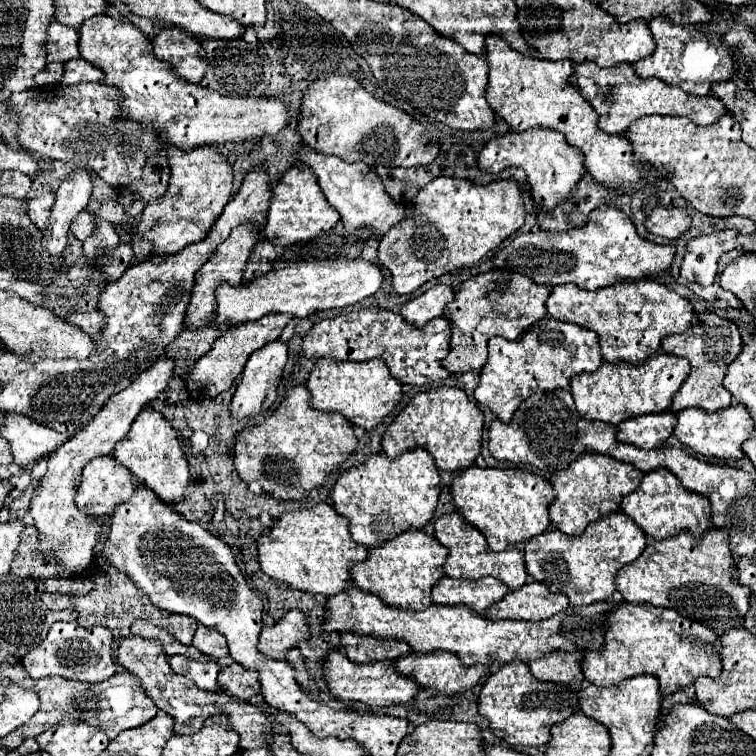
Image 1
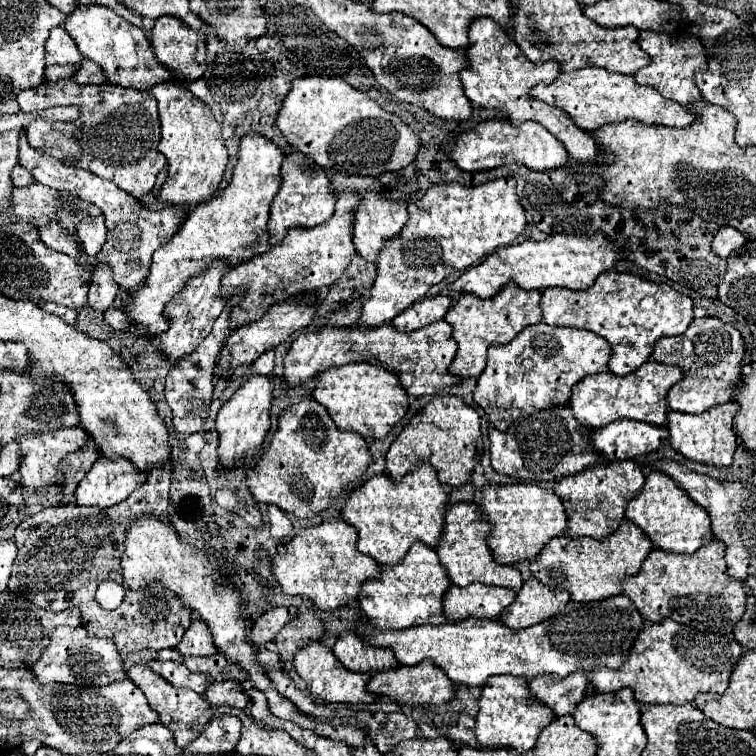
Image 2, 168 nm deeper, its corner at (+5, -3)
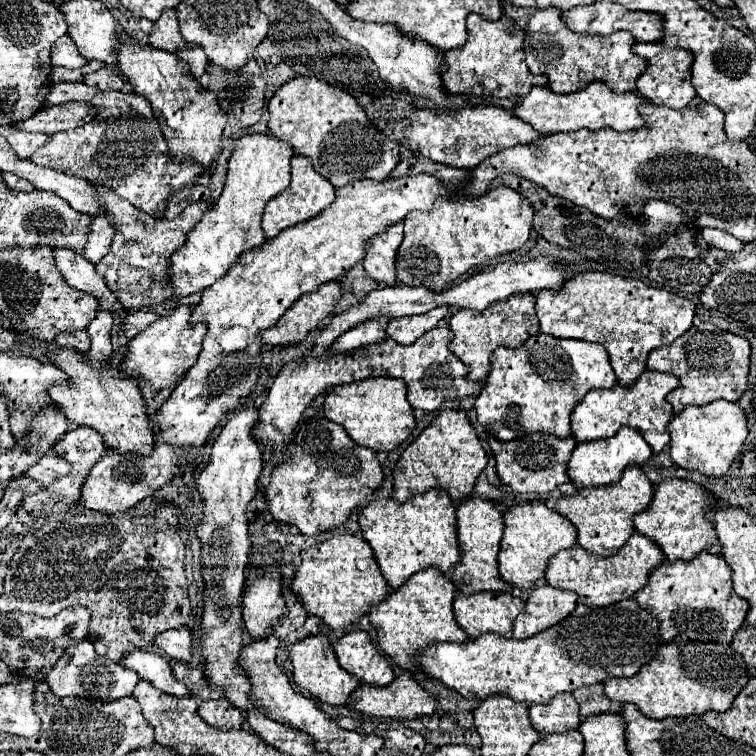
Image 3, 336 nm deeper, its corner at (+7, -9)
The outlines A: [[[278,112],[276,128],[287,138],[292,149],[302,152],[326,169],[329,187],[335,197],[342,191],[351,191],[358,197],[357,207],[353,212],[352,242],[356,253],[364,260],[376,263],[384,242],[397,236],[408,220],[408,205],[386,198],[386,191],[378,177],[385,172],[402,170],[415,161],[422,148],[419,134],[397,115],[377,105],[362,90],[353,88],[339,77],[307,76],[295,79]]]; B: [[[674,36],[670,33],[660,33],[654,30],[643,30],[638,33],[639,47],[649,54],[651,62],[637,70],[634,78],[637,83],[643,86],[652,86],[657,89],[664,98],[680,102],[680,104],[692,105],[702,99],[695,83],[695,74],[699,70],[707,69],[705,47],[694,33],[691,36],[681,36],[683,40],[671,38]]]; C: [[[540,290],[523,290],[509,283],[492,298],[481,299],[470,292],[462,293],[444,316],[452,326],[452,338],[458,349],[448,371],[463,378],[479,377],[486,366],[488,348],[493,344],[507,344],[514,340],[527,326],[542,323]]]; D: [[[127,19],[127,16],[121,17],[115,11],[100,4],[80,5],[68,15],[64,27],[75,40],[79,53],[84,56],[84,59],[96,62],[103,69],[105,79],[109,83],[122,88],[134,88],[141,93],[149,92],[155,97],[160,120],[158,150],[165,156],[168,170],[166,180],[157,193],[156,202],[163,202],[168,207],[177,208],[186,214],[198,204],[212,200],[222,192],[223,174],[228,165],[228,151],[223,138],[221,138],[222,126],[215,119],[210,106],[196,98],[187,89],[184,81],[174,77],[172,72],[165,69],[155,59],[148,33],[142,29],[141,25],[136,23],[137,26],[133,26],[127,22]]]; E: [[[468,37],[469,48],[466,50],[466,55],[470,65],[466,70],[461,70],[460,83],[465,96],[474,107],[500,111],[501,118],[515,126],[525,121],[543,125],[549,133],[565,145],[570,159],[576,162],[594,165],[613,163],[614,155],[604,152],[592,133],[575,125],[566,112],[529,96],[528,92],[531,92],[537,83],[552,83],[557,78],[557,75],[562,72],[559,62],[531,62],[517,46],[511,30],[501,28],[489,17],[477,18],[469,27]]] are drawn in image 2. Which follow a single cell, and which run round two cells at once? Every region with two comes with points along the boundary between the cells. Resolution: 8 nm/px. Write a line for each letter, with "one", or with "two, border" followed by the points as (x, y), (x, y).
A: two, border (326, 169), (334, 168), (347, 173), (377, 177)
B: one
C: one
D: two, border (174, 77), (160, 81), (149, 92)
E: one

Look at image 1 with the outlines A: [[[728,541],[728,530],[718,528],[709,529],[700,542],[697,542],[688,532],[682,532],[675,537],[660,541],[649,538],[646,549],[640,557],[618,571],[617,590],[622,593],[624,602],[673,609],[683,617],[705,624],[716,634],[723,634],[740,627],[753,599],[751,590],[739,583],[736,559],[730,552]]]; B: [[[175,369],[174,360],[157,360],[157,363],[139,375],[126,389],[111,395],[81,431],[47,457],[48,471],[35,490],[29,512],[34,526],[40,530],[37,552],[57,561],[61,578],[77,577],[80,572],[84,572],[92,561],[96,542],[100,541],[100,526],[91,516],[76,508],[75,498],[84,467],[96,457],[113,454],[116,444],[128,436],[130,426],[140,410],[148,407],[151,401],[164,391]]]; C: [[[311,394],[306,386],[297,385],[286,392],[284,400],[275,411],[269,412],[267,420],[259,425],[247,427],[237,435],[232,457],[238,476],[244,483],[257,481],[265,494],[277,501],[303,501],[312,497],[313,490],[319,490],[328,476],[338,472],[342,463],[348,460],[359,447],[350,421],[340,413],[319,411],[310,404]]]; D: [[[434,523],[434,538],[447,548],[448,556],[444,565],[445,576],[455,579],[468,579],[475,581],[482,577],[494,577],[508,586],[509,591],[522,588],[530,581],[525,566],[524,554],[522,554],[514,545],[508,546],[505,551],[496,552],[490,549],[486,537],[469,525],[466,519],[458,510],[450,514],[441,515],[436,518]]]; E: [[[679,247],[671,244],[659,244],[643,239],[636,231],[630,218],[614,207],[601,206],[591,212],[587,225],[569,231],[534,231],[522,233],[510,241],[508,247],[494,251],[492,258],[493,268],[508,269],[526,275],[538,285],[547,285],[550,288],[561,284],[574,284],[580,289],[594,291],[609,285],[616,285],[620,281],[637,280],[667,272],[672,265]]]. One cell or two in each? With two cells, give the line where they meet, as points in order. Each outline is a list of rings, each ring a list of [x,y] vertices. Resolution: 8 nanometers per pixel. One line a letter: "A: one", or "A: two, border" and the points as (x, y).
A: one
B: one
C: one
D: one
E: one

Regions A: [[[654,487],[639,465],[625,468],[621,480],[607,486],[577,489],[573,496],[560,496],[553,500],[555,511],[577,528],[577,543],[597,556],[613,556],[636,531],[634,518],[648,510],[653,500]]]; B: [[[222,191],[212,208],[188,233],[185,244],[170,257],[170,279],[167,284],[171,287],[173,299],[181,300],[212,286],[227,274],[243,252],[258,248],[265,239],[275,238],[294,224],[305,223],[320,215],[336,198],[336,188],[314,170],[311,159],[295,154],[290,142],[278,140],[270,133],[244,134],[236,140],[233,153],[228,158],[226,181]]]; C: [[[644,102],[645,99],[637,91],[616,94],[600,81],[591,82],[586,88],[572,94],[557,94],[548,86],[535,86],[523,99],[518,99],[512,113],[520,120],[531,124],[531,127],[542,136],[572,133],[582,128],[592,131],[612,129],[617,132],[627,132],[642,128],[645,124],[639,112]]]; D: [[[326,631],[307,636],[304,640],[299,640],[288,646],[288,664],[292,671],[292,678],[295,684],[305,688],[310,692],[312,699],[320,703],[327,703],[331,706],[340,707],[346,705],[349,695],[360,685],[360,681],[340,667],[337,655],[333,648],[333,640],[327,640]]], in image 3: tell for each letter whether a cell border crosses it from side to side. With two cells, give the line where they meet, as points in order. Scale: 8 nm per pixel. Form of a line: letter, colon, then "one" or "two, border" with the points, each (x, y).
A: one
B: two, border (294, 153), (289, 160), (288, 186), (264, 207), (260, 223), (265, 238)
C: one
D: one

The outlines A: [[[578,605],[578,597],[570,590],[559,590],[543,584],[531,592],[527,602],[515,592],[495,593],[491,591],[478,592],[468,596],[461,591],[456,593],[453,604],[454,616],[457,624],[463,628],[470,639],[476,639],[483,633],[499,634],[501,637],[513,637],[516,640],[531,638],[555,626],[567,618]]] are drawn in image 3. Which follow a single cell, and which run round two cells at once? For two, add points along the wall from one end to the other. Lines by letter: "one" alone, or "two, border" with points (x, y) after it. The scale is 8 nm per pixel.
A: two, border (526, 602), (524, 609), (513, 620), (512, 636)

